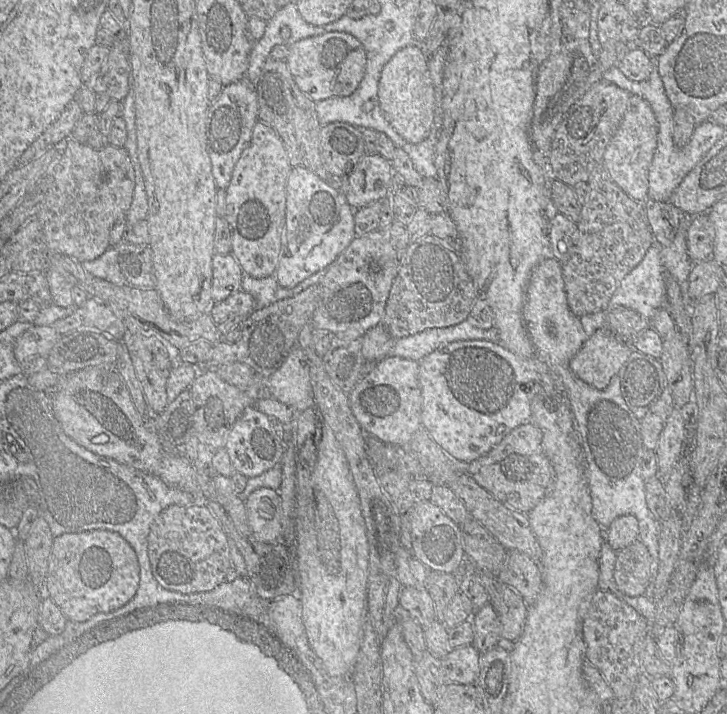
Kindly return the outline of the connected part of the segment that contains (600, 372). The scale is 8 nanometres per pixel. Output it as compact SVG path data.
M602 328L587 338L568 366L576 377L594 388L602 389L618 373L631 352L630 344Z

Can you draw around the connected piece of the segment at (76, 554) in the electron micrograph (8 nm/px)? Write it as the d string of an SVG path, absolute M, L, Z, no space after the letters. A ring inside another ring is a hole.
M96 529L64 533L54 538L46 575L48 596L67 620L83 622L96 614L122 607L139 586L139 563L134 549L117 532Z

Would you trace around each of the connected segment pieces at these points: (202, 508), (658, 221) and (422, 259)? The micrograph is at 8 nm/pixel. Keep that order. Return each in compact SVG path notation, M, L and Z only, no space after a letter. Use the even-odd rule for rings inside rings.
M203 503L171 505L162 510L150 527L148 556L157 582L166 589L181 593L196 593L213 589L225 581L226 572L231 567L228 537L218 519Z
M646 200L644 202L647 219L653 235L653 245L669 246L681 223L689 226L691 217L670 201L658 202Z
M431 233L409 244L399 271L393 281L381 324L395 339L422 332L428 328L442 328L467 319L478 291L462 260L461 252L449 247Z

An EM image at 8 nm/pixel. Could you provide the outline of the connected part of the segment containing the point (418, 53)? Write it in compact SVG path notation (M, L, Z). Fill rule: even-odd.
M418 44L399 50L384 66L378 87L379 105L394 130L409 143L420 143L430 134L435 112L435 92L428 58Z

